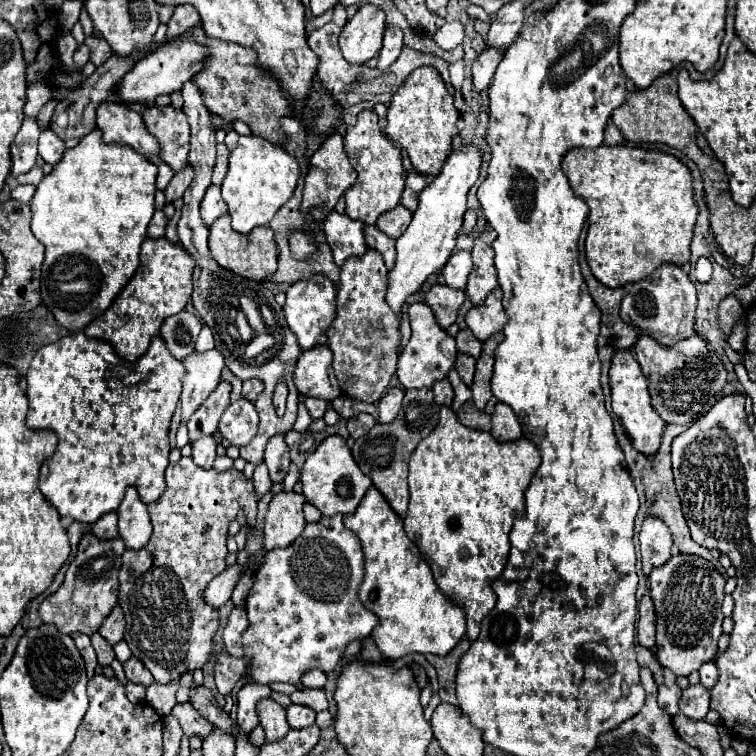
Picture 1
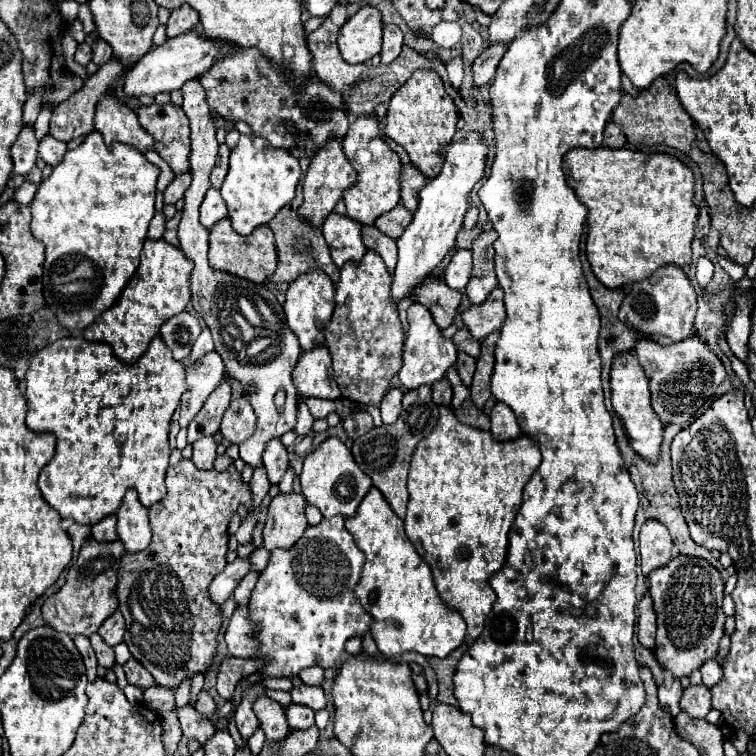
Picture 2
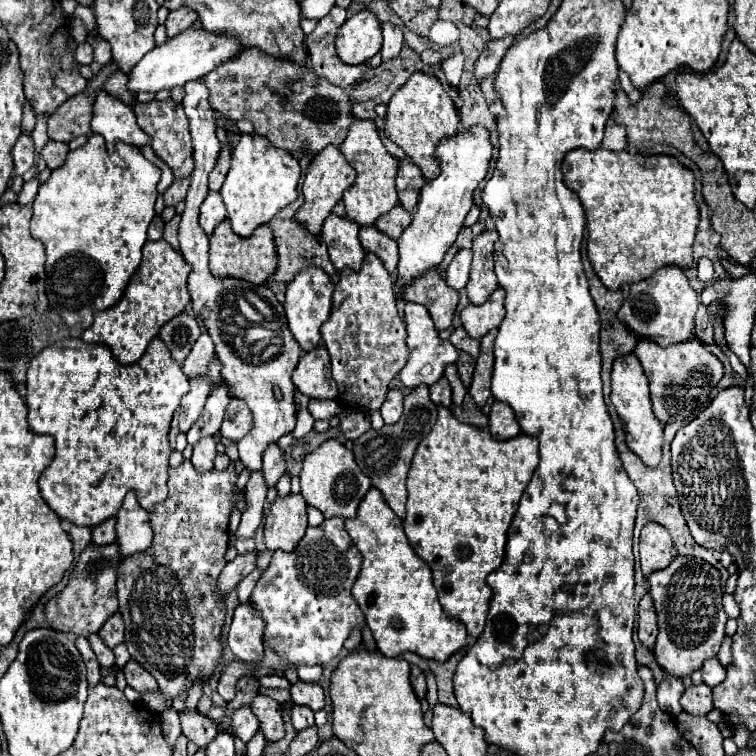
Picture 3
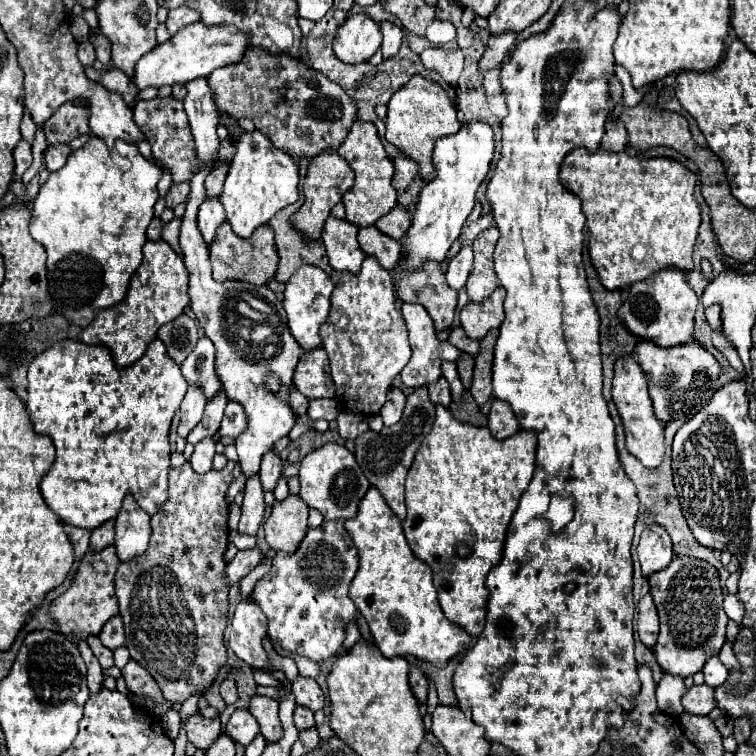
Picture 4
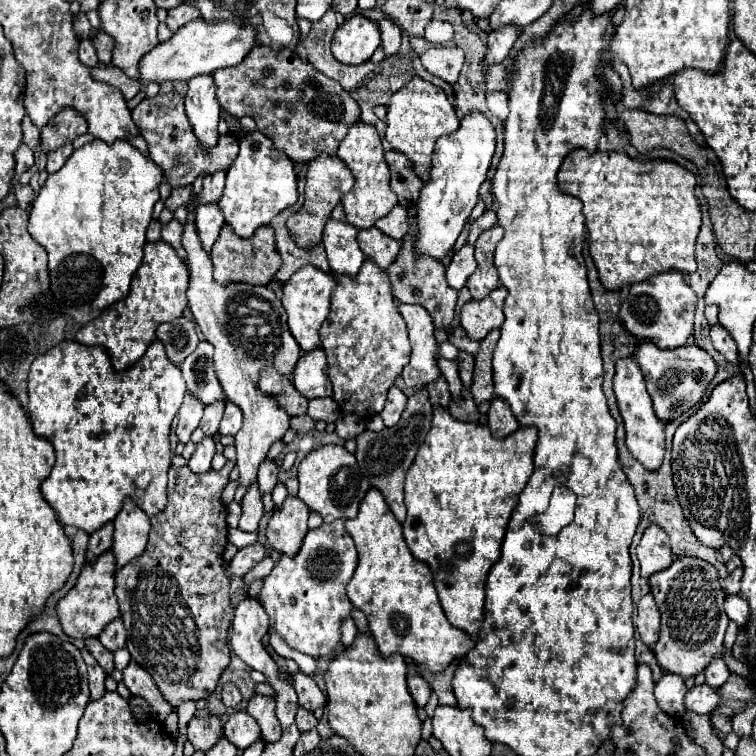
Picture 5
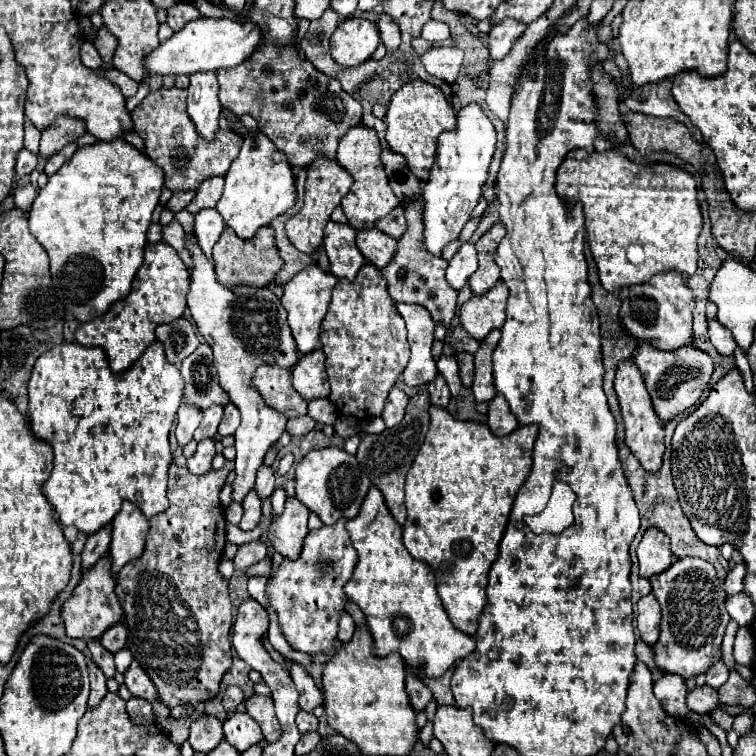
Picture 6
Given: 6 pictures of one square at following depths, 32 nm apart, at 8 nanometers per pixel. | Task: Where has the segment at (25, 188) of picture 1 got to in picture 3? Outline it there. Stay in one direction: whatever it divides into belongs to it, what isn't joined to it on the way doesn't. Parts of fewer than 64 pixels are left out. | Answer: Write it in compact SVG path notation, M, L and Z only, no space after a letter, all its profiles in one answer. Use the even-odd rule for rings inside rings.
M35 178L25 182L24 186L22 186L22 190L20 190L17 196L17 202L20 204L30 204L30 202L33 202L38 193L39 186L39 181Z

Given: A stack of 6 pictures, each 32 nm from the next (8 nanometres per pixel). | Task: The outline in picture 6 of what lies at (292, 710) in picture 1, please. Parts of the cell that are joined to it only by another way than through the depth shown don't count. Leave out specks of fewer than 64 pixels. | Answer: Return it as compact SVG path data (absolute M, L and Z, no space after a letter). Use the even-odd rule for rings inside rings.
M304 710L298 712L298 716L296 716L296 724L298 724L298 730L300 730L302 734L318 728L318 720L316 720L316 716L314 716L312 712L304 712Z

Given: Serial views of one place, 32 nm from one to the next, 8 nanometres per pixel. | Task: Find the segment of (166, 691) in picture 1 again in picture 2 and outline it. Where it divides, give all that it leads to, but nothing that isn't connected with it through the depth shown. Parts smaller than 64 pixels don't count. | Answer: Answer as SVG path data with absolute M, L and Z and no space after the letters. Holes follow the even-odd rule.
M154 684L148 690L144 690L144 702L156 714L166 714L166 712L174 710L174 690L164 688L160 684Z

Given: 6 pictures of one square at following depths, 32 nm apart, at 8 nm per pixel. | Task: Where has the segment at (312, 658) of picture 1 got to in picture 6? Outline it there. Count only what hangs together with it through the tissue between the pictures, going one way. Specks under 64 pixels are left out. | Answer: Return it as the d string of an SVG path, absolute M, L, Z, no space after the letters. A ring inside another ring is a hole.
M338 520L332 526L310 530L304 548L296 560L284 558L282 564L270 574L266 584L268 608L276 612L280 630L294 650L306 654L328 652L338 642L338 620L346 612L348 598L344 584L350 580L358 562L356 548L344 528L346 520Z

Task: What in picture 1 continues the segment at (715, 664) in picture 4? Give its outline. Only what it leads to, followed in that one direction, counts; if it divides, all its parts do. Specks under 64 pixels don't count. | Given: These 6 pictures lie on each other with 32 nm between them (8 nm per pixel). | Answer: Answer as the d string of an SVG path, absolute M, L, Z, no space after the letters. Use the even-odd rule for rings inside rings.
M706 662L706 664L702 664L698 672L700 672L700 684L702 684L704 688L712 688L712 686L716 684L716 680L718 680L718 672L716 672L714 662Z

